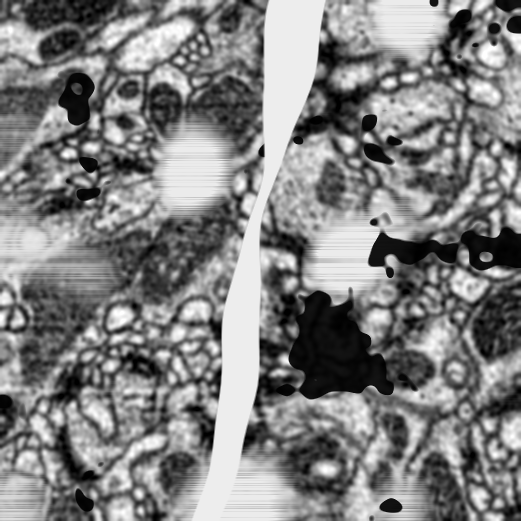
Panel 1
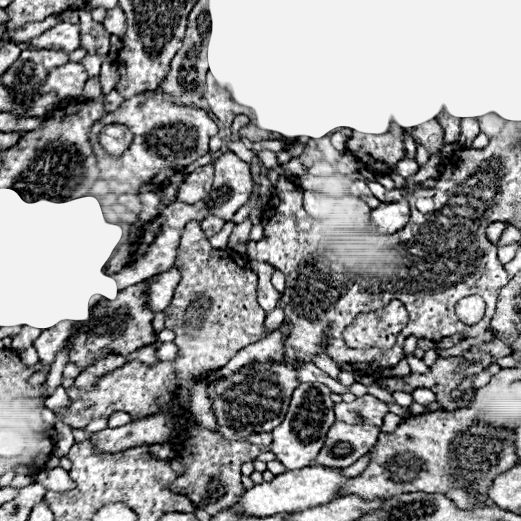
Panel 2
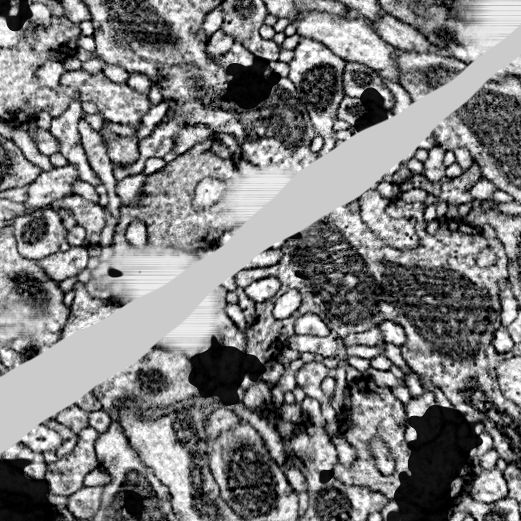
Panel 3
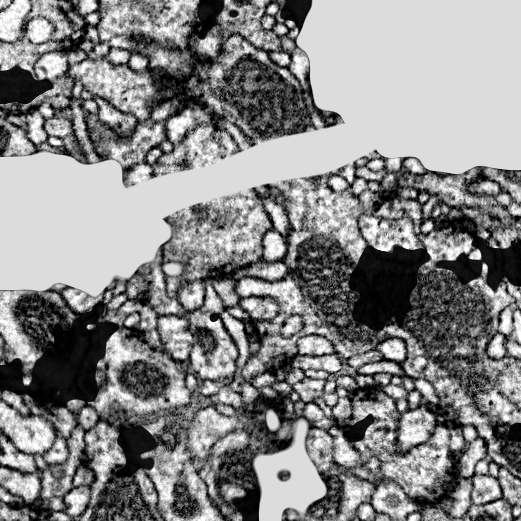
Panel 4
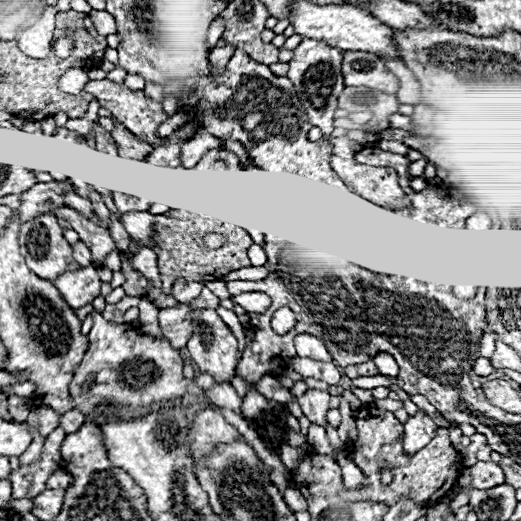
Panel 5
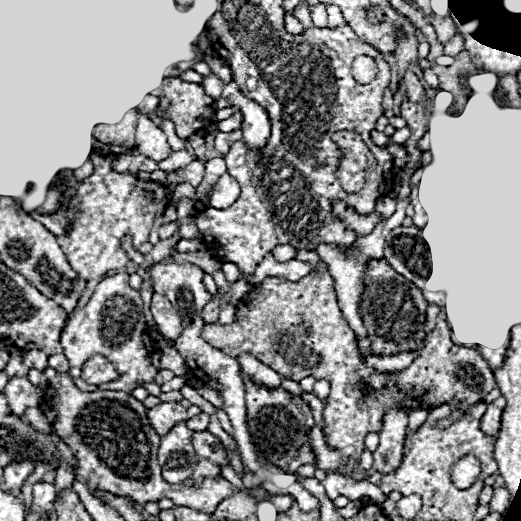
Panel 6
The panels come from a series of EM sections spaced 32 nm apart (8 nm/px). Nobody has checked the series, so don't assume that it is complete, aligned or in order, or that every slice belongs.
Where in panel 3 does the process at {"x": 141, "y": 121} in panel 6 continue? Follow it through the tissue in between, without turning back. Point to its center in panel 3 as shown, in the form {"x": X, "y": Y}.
{"x": 312, "y": 412}

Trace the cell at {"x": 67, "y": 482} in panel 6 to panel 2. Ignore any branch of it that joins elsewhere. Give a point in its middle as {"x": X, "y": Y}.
{"x": 3, "y": 140}

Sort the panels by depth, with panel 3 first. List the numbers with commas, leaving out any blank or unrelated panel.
3, 5, 4, 1, 2, 6

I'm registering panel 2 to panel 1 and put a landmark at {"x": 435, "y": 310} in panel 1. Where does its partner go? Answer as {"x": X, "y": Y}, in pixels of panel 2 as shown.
{"x": 126, "y": 197}

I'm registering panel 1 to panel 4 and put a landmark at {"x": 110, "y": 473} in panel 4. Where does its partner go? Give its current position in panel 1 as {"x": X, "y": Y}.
{"x": 447, "y": 464}

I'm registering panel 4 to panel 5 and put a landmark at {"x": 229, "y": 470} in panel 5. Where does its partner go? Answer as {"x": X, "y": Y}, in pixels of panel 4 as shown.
{"x": 225, "y": 454}

